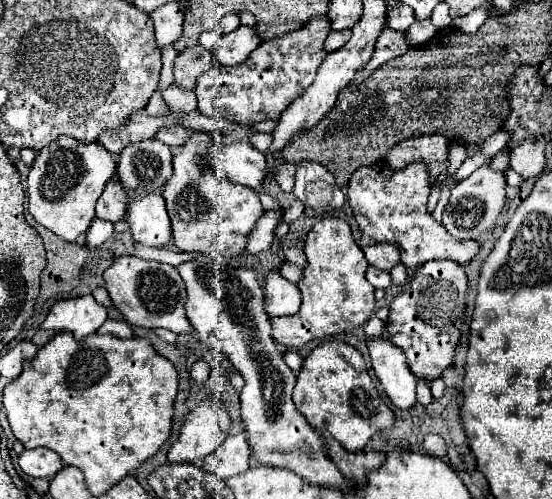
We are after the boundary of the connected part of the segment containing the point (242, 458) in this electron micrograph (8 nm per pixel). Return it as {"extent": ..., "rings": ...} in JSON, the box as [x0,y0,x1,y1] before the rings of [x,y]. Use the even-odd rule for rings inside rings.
{"extent":[203,435,251,479],"rings":[[[229,435],[215,453],[205,457],[203,469],[207,473],[213,473],[221,479],[229,479],[237,473],[243,473],[249,469],[249,455],[251,449],[247,445],[245,435]]]}

